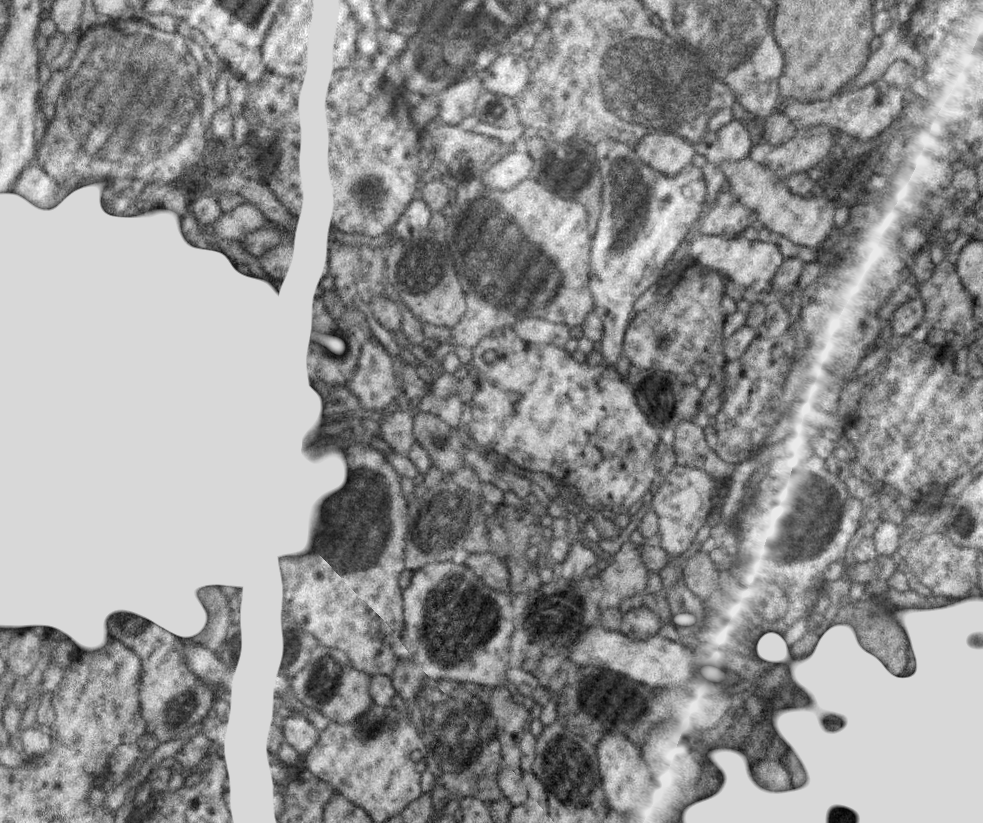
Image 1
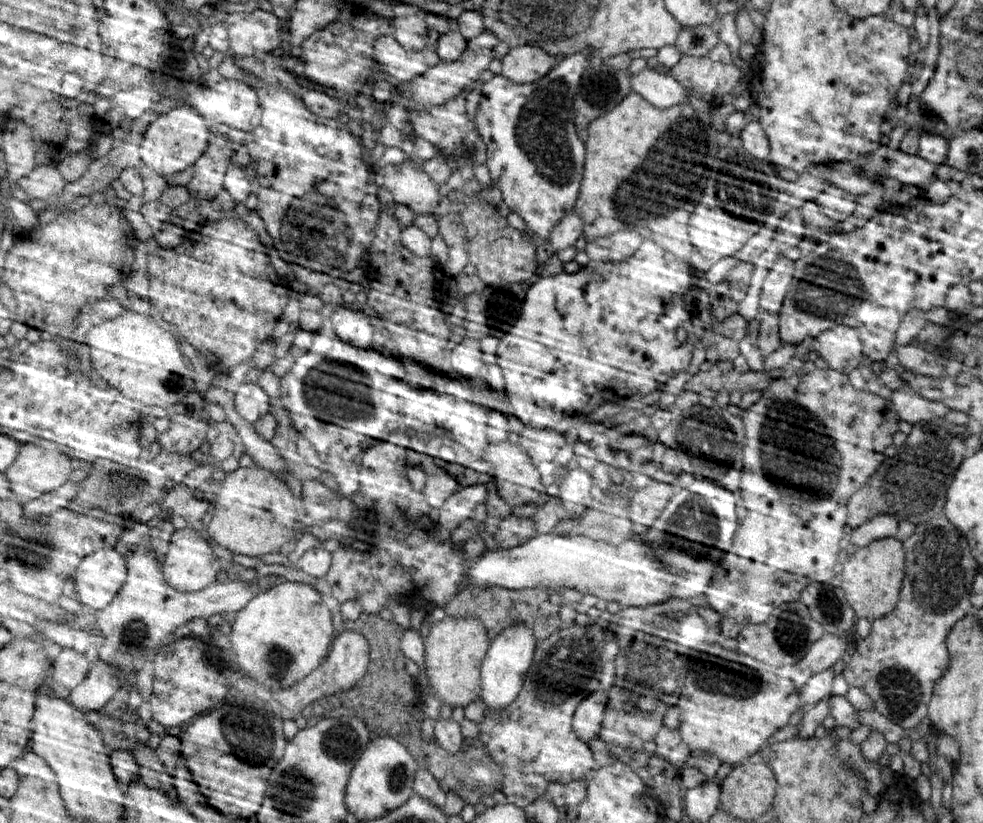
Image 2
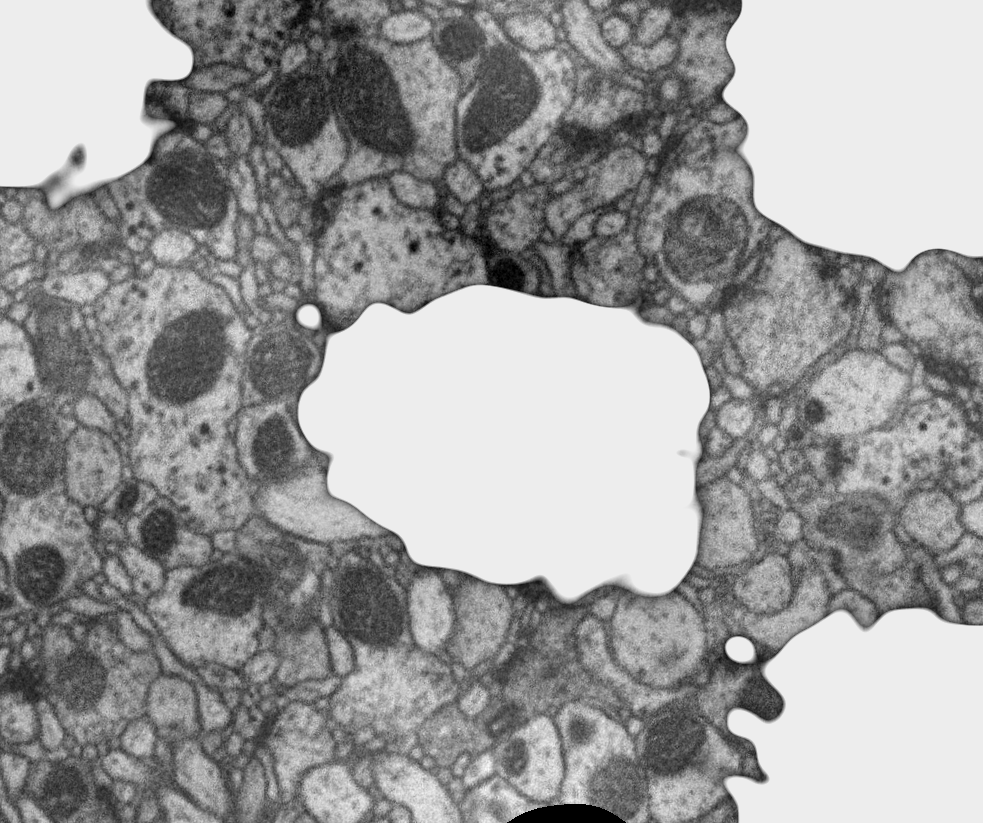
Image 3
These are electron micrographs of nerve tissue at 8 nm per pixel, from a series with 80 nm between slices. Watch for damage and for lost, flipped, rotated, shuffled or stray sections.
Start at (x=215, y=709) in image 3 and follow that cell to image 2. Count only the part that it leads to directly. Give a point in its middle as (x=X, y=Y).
(x=701, y=804)

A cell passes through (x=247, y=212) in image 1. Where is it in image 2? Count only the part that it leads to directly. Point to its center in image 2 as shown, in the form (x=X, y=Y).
(x=910, y=169)

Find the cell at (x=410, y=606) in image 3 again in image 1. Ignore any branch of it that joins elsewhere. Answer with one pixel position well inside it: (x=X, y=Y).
(x=624, y=781)

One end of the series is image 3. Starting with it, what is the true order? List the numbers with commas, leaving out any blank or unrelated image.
3, 2, 1

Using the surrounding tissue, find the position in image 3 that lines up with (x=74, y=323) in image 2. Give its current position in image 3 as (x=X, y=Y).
(x=927, y=374)

